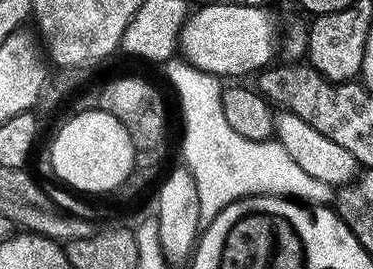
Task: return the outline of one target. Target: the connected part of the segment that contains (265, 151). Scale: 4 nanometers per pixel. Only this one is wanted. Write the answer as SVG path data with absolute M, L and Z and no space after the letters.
M179 56L168 61L163 70L177 92L183 112L182 161L197 184L202 223L211 222L238 199L257 195L290 197L311 206L328 205L334 199L334 189L298 167L277 140L251 141L229 127L221 108L223 84L216 75L197 69Z

